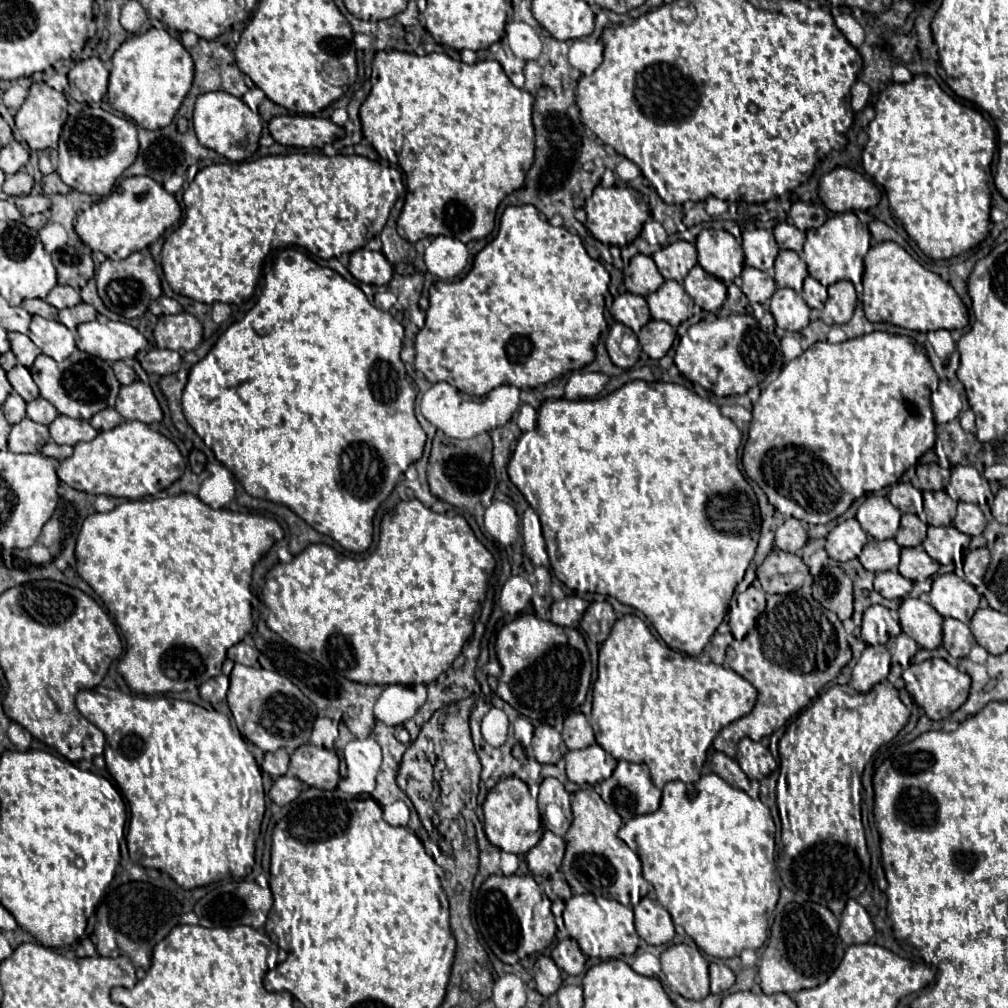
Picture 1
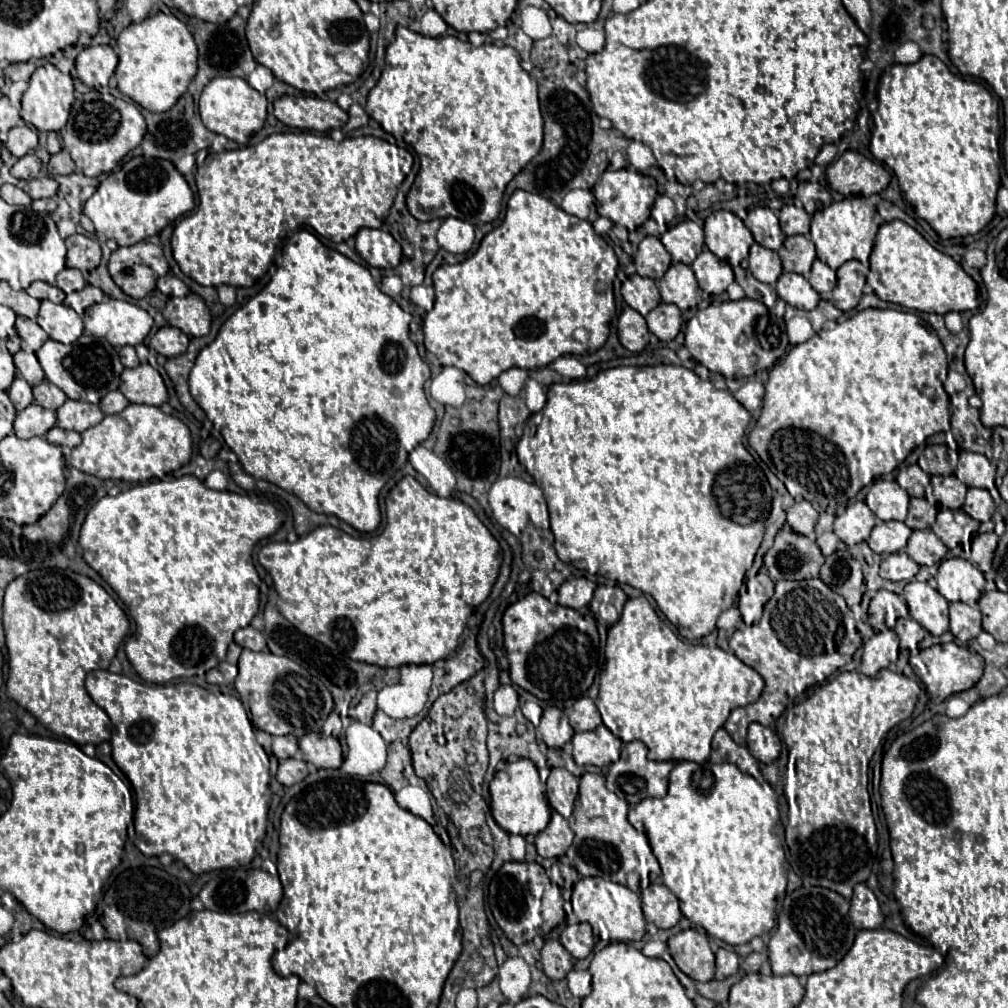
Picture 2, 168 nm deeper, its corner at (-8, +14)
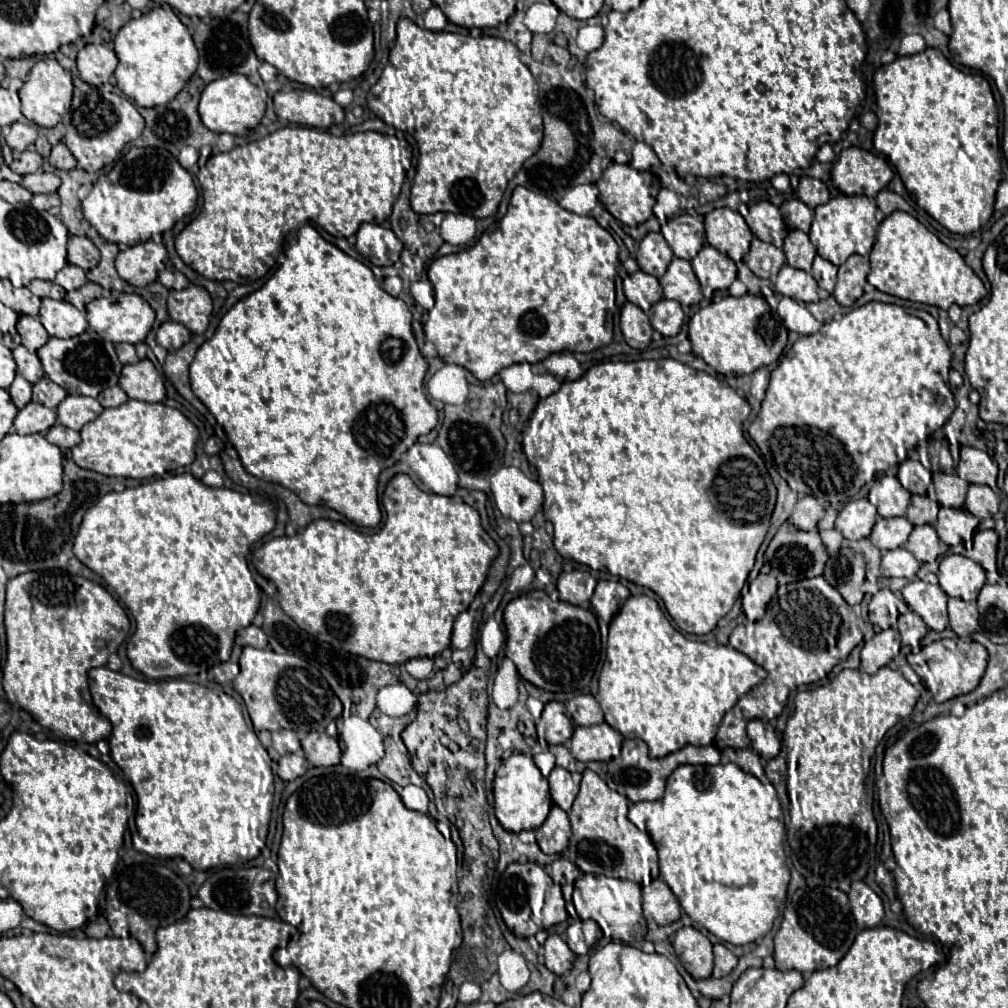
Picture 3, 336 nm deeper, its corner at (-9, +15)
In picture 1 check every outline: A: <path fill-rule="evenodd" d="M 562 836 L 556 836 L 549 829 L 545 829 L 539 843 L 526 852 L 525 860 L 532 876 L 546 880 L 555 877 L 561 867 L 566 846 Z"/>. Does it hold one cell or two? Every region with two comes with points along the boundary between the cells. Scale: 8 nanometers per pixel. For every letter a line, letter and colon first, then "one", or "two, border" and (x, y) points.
A: one

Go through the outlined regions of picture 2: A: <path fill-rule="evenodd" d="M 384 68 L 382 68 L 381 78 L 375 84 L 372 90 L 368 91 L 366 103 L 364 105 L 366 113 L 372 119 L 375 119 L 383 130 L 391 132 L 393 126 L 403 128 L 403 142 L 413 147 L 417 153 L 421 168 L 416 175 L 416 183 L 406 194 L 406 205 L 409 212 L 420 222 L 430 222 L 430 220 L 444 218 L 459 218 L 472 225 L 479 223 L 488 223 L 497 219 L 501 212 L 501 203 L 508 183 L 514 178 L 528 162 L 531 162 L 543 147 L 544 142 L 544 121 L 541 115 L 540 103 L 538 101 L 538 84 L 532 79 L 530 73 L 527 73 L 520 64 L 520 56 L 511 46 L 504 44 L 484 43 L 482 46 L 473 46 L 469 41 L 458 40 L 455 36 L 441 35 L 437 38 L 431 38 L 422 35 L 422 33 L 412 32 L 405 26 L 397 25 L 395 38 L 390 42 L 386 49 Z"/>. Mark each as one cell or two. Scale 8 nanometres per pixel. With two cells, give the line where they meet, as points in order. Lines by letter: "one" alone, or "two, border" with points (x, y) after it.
A: one

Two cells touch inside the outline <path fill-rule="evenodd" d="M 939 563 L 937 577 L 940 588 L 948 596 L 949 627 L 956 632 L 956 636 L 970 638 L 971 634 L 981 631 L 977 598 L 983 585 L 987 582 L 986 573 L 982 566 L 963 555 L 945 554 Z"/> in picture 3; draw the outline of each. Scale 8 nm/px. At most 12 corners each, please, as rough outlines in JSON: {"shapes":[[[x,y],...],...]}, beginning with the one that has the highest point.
{"shapes":[[[945,554],[937,577],[948,598],[977,602],[983,567]],[[948,598],[949,627],[970,638],[981,631],[977,602]]]}

